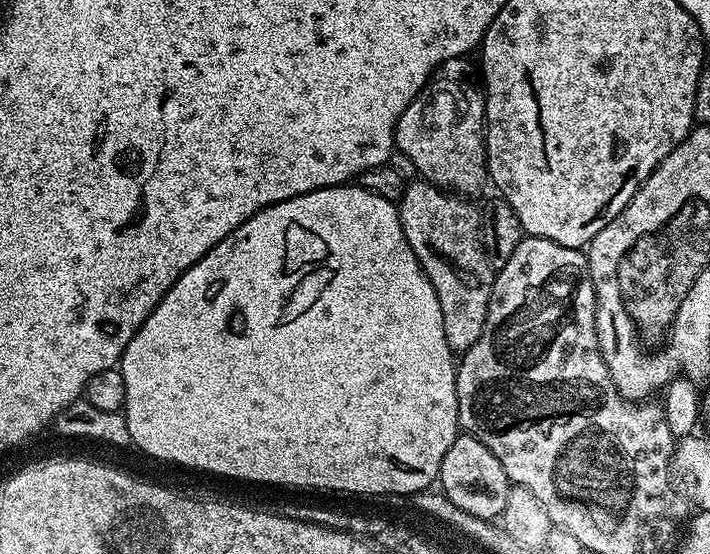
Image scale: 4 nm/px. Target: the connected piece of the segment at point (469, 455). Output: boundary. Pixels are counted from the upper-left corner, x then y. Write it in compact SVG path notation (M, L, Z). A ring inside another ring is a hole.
M457 435L454 446L446 450L446 458L442 458L439 487L456 506L468 508L468 511L481 515L489 515L493 519L502 510L506 510L506 502L510 495L510 481L502 462L489 450L488 445L477 436Z

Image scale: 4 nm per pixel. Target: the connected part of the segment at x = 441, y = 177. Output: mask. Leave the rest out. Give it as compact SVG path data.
M464 58L447 60L432 74L431 80L406 106L396 124L395 147L420 171L419 175L438 188L472 194L486 184L486 121L484 119L484 89L472 77L472 68Z

